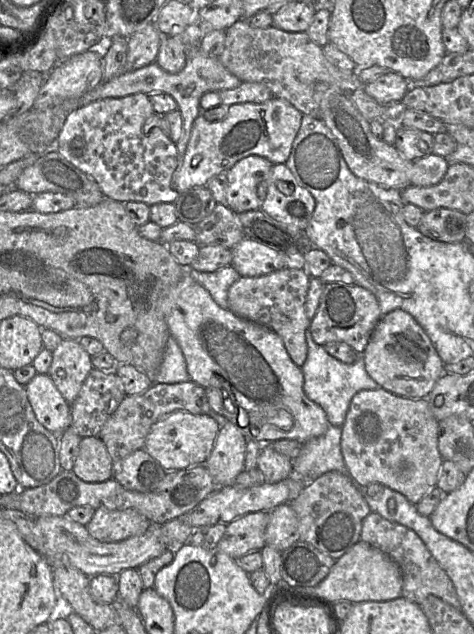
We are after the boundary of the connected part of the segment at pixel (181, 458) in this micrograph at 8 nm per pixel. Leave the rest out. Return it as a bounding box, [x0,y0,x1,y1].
[144,412,220,471]

